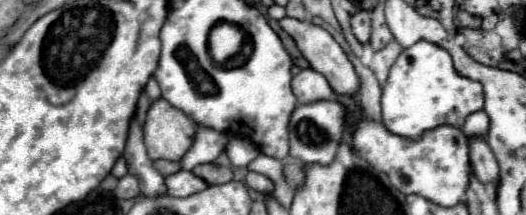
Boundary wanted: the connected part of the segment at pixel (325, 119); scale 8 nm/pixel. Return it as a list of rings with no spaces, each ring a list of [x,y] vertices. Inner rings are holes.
[[[322,100],[314,104],[298,106],[290,118],[290,156],[302,164],[322,164],[334,162],[338,146],[342,144],[346,124],[346,108],[338,100]]]

